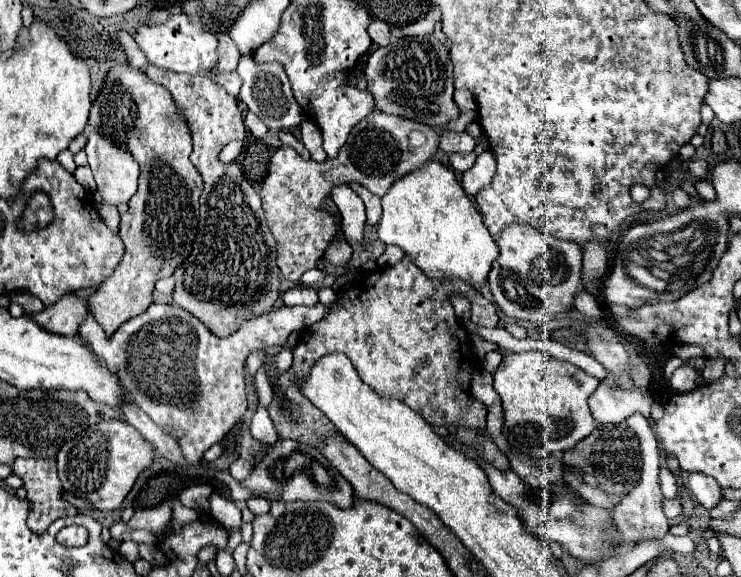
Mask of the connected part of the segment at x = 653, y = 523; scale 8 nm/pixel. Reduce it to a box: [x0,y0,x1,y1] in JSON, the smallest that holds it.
[611,414,669,544]

